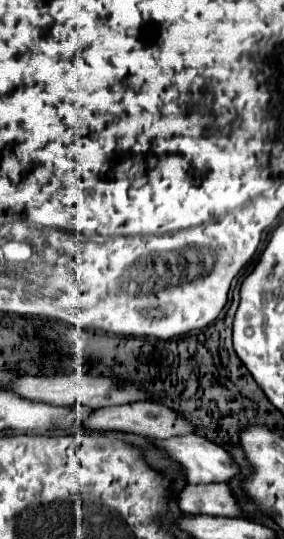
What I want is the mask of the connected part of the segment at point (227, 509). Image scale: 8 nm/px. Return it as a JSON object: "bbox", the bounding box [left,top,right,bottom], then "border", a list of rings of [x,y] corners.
{"bbox":[176,482,240,516],"border":[[[222,482],[212,484],[186,484],[176,496],[178,508],[186,514],[212,514],[212,516],[240,516],[240,506]]]}

